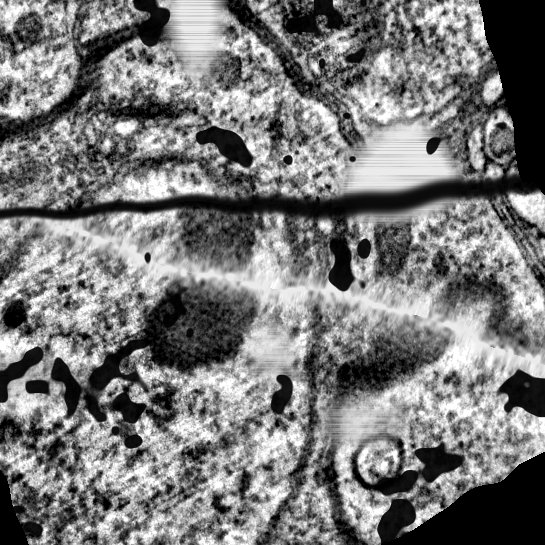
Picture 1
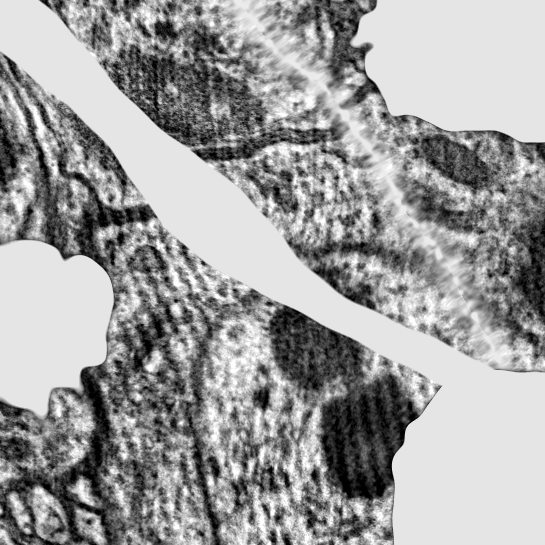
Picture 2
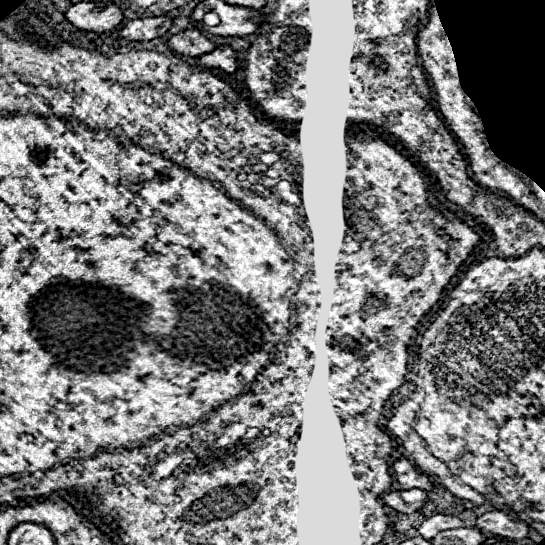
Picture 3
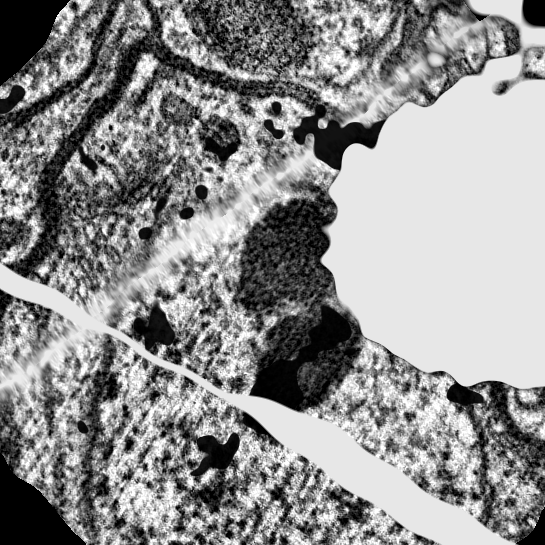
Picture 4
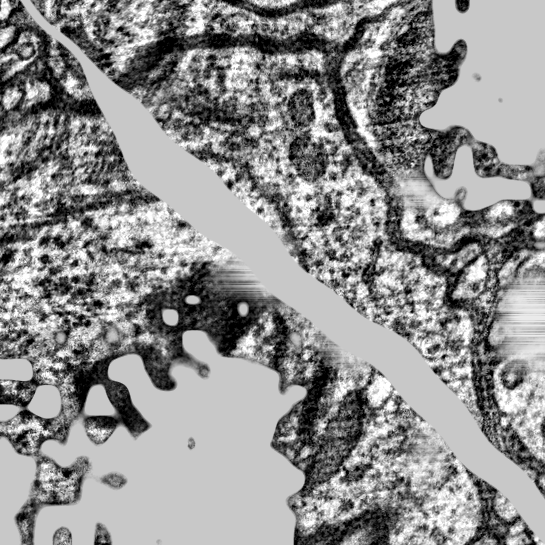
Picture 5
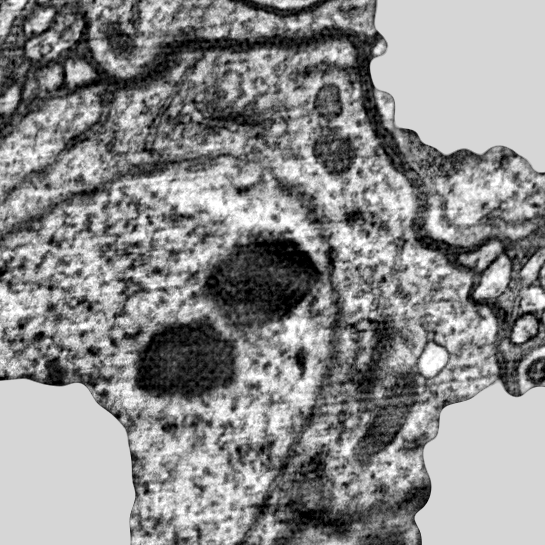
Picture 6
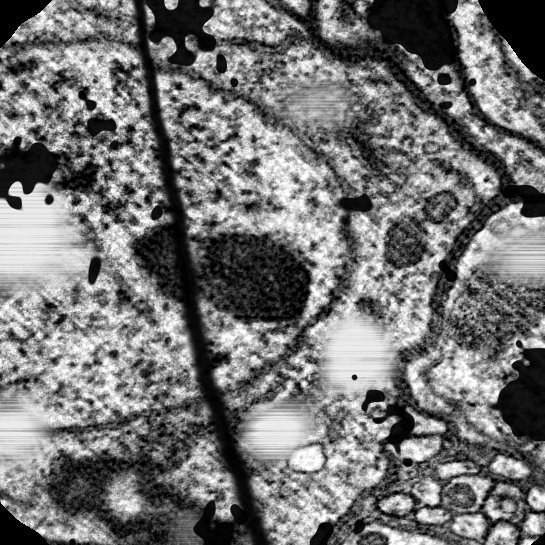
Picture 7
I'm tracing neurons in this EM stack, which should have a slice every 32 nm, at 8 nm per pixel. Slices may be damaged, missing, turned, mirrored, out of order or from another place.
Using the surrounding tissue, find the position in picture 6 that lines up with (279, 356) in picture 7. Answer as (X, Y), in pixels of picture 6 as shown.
(336, 314)

